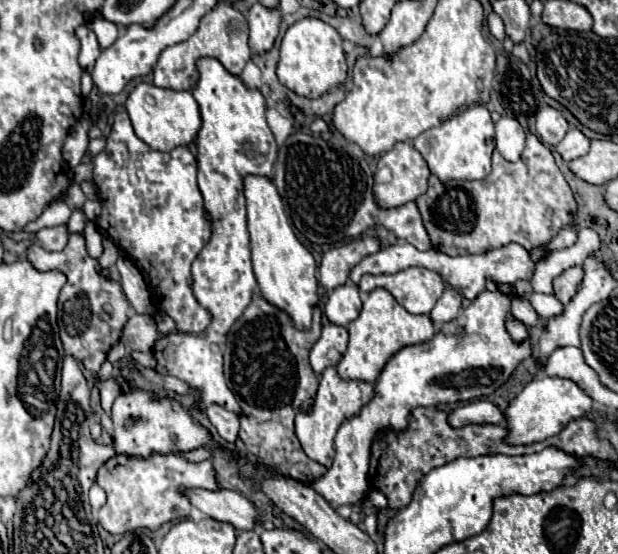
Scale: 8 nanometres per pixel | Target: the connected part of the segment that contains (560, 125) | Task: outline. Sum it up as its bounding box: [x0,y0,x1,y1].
[537,106,569,146]

